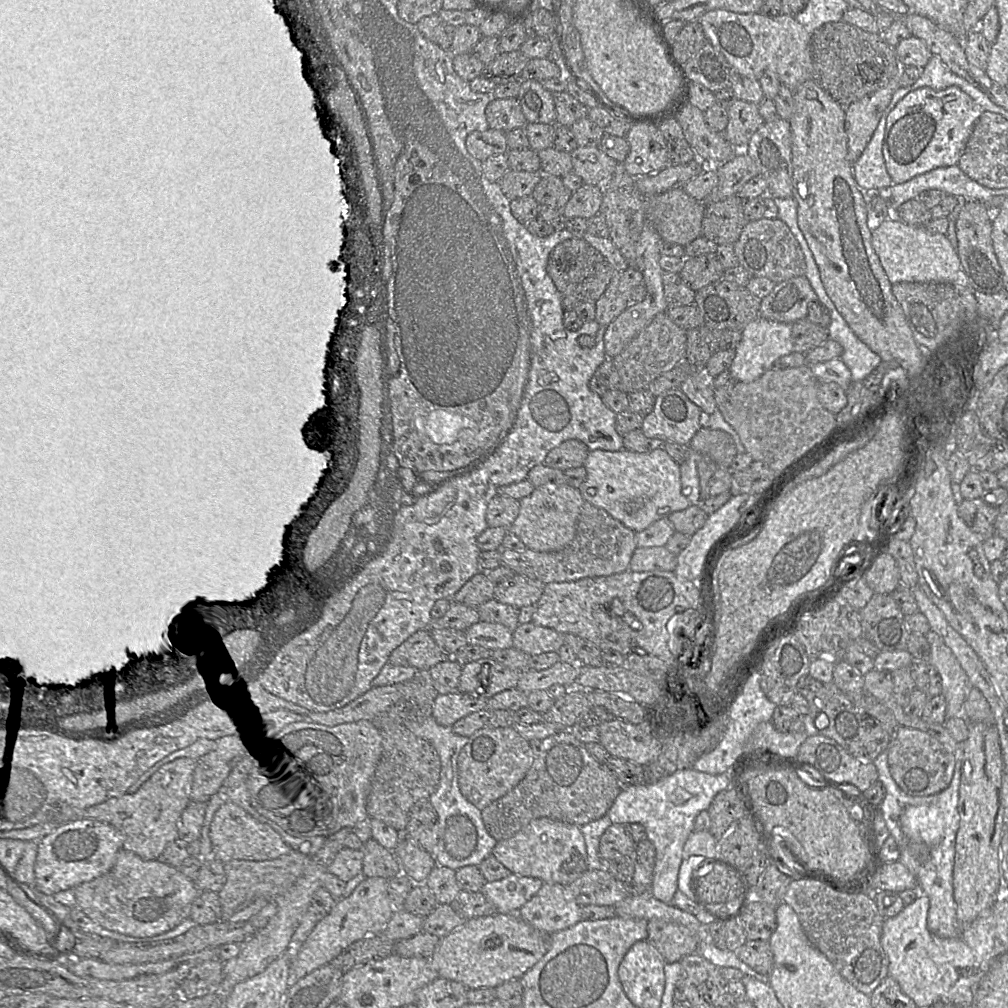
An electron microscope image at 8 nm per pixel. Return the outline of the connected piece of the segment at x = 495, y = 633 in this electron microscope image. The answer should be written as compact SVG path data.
M479 621L465 632L469 645L478 645L489 650L513 647L513 631L499 623Z

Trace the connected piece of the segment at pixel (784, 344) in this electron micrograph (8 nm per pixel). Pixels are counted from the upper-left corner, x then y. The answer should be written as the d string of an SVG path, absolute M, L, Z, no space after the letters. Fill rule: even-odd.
M758 317L742 330L730 372L737 382L752 382L772 369L775 361L792 353L791 324Z

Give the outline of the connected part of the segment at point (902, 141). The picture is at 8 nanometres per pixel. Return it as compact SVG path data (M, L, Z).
M957 86L936 91L922 87L907 94L889 113L883 157L893 184L901 184L939 167L957 165L983 108Z

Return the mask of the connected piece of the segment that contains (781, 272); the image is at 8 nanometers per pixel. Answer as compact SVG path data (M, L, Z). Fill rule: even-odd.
M763 217L748 222L733 247L739 265L742 265L751 277L765 277L778 284L805 275L806 263L802 249L787 224L779 218Z

